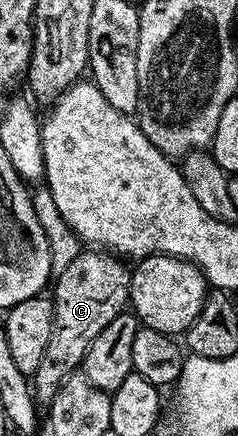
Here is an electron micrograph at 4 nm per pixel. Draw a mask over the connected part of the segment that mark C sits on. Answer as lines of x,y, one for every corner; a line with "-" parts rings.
84,249
80,255
74,257
62,274
55,276
56,295
51,296
54,305
54,329
50,329
50,342
42,357
38,369
30,376
30,386
33,396
41,404
51,404
52,398
58,393
60,386
68,380
71,375
81,370
86,353
93,344
94,339
102,333
106,325
110,325
121,312
129,306
130,300
128,290
132,284
132,273
129,264
123,258
111,253
105,253
100,249

